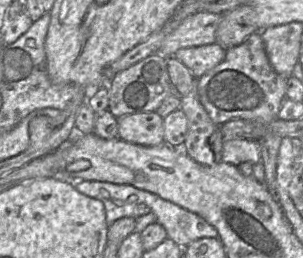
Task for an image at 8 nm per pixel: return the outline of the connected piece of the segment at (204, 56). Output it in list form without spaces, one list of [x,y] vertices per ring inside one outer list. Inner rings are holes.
[[[217,43],[179,49],[173,57],[183,63],[195,79],[213,69],[225,58],[226,50]]]

